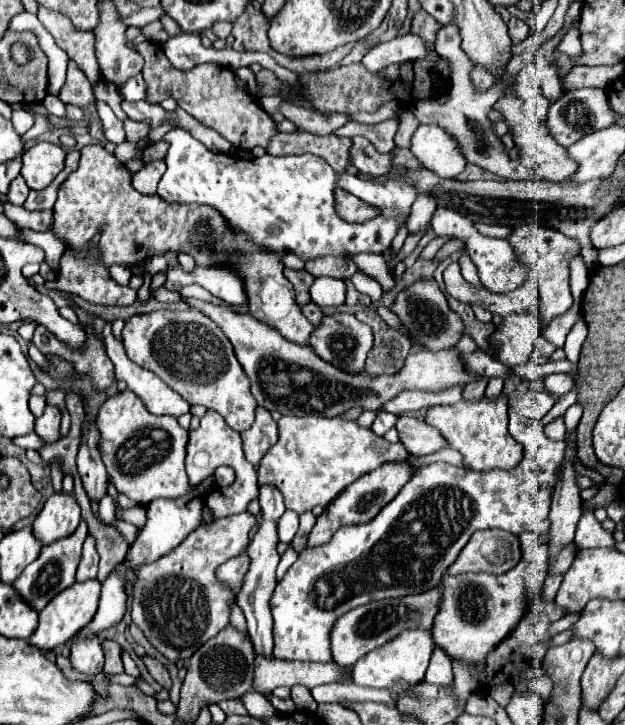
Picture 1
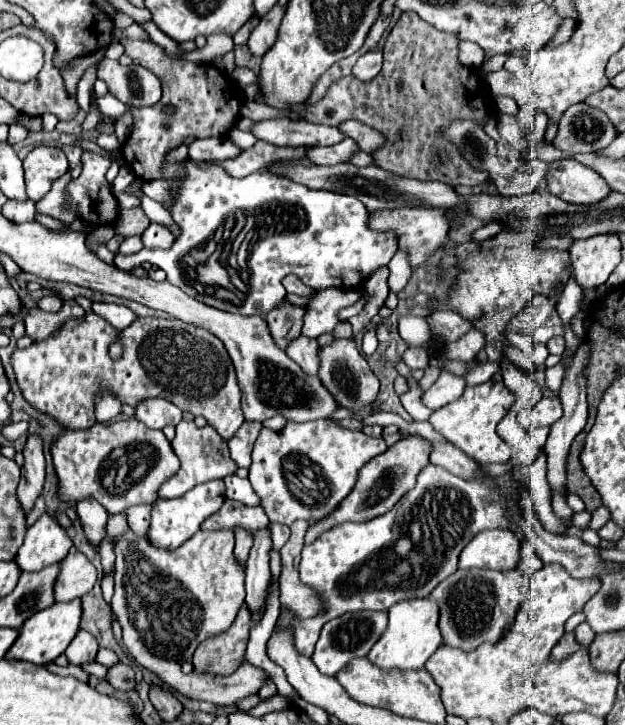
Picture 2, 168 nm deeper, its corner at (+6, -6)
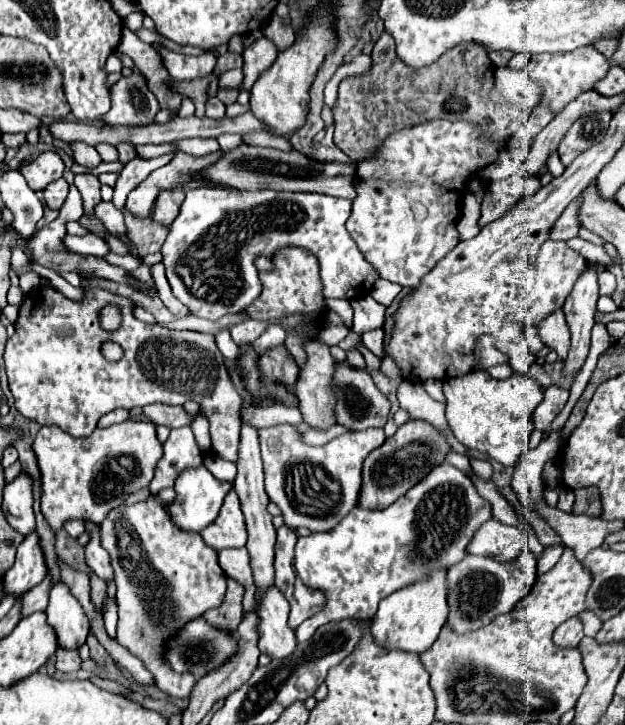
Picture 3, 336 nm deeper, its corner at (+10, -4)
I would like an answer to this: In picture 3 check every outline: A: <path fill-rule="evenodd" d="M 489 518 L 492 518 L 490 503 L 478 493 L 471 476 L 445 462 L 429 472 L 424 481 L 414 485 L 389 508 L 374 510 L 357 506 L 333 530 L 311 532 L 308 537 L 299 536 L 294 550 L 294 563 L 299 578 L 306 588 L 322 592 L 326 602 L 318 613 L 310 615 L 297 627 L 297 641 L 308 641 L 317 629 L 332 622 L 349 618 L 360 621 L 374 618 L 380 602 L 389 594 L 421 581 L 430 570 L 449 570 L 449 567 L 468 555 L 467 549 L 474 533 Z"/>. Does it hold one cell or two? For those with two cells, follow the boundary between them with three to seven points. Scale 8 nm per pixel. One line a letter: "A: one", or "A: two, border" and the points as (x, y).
A: one

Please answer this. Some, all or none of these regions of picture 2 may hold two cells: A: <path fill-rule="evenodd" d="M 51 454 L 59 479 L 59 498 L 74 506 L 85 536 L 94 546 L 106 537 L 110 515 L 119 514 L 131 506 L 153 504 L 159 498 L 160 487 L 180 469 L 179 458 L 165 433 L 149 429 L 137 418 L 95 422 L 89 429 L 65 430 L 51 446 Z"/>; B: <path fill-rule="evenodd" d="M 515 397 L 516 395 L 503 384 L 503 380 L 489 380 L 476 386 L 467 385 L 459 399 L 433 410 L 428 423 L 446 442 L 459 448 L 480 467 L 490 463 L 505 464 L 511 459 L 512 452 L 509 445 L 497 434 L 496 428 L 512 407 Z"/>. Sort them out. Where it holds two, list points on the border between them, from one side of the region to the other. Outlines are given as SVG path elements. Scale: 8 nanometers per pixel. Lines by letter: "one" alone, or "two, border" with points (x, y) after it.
A: two, border (73, 505), (81, 498), (92, 496), (110, 514)
B: one

